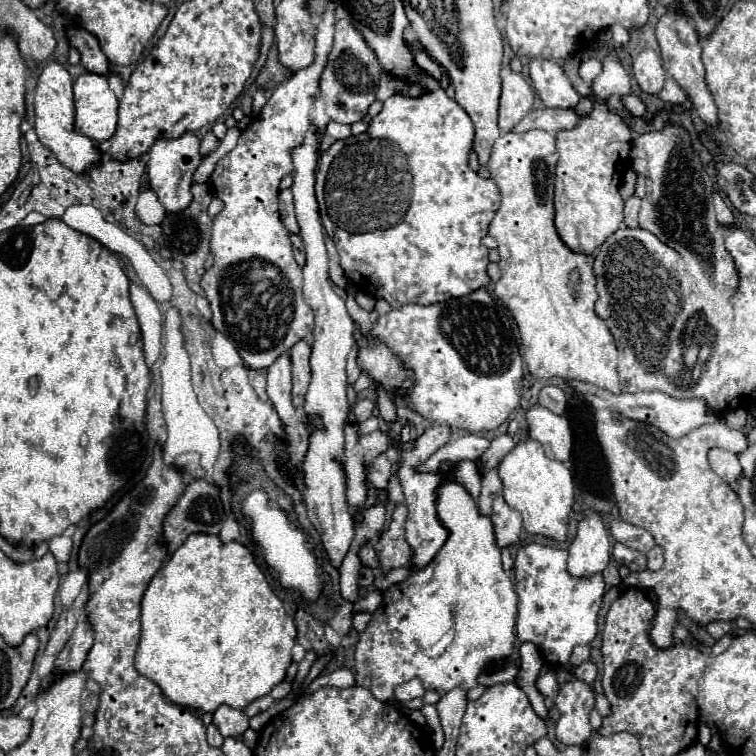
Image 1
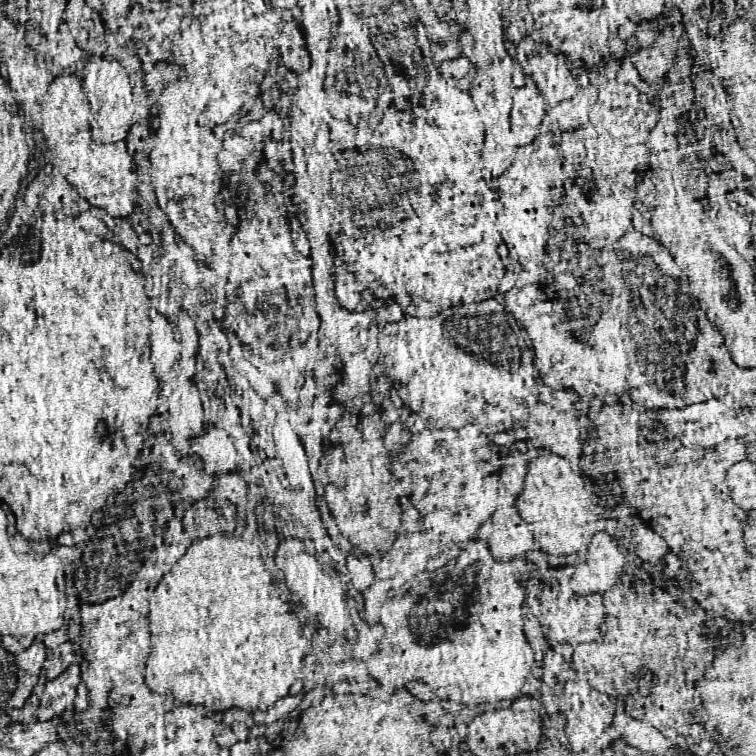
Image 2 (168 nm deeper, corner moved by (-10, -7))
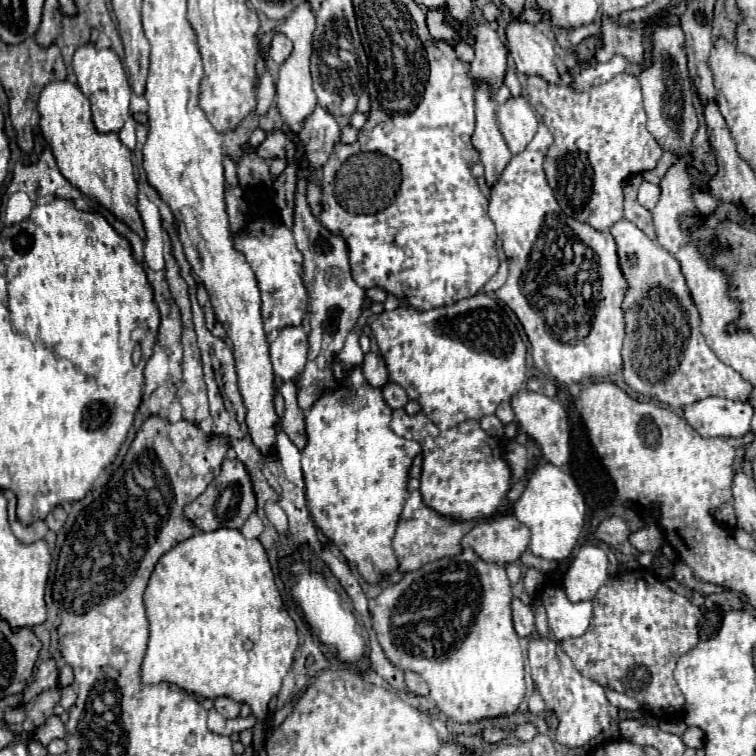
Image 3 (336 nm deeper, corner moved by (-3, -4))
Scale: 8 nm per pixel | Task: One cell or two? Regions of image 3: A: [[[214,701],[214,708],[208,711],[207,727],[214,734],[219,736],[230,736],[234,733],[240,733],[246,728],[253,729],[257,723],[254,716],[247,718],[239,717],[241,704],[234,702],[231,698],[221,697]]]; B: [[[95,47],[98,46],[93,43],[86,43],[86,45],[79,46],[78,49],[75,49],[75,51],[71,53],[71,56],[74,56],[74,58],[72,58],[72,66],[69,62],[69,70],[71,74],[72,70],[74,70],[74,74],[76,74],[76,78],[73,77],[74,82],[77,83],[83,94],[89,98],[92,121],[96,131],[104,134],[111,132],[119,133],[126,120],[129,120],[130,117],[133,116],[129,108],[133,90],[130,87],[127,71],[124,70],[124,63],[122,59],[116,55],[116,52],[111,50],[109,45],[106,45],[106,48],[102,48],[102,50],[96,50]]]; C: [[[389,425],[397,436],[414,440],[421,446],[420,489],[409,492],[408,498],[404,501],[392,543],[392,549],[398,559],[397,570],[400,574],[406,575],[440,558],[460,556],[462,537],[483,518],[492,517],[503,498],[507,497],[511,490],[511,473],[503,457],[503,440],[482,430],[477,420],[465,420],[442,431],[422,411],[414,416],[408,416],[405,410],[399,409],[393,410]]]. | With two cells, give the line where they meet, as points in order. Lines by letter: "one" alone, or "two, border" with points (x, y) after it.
A: two, border (213, 708), (226, 718), (239, 717)
B: one
C: two, border (419, 490), (422, 501), (444, 517), (458, 522), (472, 521), (474, 519), (480, 520)

